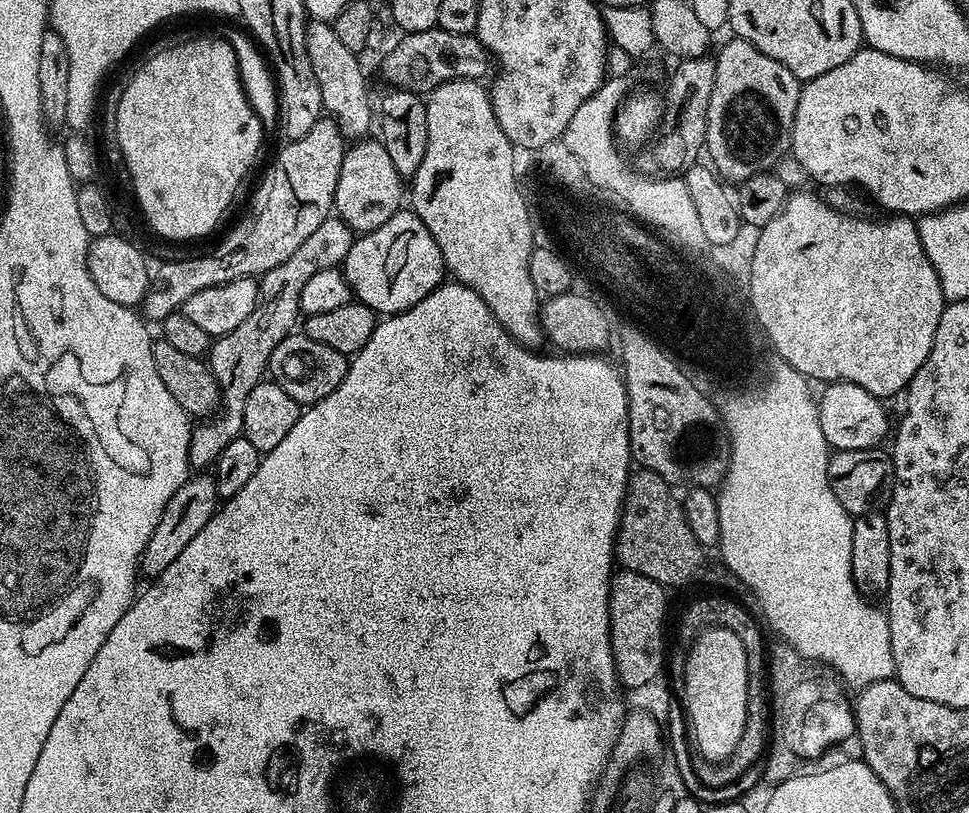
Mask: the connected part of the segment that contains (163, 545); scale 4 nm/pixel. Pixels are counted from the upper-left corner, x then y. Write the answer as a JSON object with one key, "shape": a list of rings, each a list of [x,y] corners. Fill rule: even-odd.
{"shape":[[[208,474],[189,475],[188,481],[178,486],[174,498],[166,502],[166,510],[162,510],[162,518],[158,518],[158,526],[154,526],[154,534],[140,556],[140,572],[152,576],[148,578],[159,578],[166,566],[170,566],[170,562],[174,562],[174,558],[178,558],[178,554],[182,554],[182,550],[186,550],[186,545],[202,531],[202,526],[210,522],[217,507],[215,479]]]}

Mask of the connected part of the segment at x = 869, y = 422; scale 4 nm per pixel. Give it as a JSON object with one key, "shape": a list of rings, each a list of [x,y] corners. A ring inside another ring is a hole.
{"shape":[[[833,380],[823,385],[824,393],[819,393],[818,407],[820,410],[820,421],[822,422],[822,434],[826,438],[829,449],[835,451],[866,451],[875,449],[880,443],[887,441],[890,436],[890,424],[888,428],[888,412],[883,408],[881,397],[862,390],[854,382],[845,380]]]}

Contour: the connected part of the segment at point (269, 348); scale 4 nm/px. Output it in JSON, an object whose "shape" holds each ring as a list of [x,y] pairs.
{"shape":[[[329,218],[282,262],[282,266],[274,266],[265,276],[259,277],[260,293],[258,302],[254,306],[254,314],[246,317],[242,326],[234,326],[230,334],[215,337],[210,351],[206,356],[206,363],[212,369],[214,378],[220,387],[220,403],[222,407],[201,426],[193,427],[190,438],[188,462],[193,469],[208,470],[215,465],[217,458],[234,442],[234,438],[244,430],[244,407],[246,398],[250,398],[250,390],[258,386],[264,379],[270,362],[270,354],[274,354],[274,346],[286,337],[293,335],[292,328],[301,319],[300,299],[302,286],[318,274],[318,270],[330,270],[343,265],[346,254],[350,250],[354,233],[343,220]]]}

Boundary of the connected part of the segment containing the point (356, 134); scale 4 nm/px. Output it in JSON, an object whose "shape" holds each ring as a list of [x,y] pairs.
{"shape":[[[312,22],[306,28],[306,54],[310,58],[310,66],[314,66],[314,78],[318,78],[318,90],[322,90],[324,112],[336,121],[338,130],[345,141],[363,140],[374,128],[374,100],[368,97],[368,80],[364,77],[364,68],[360,65],[360,56],[349,50],[334,34],[331,23]]]}

